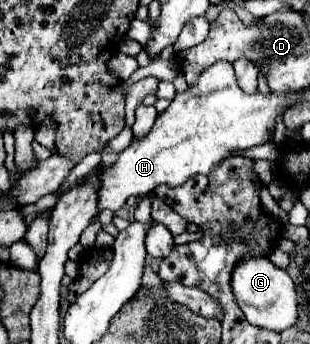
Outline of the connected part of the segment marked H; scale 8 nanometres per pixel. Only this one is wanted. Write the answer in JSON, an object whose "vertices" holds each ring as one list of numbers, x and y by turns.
{"vertices":[[221,61,211,65,199,77,195,87,175,95,167,111,157,117,147,137,133,141,123,153,119,153,115,165,105,167,99,173,99,209,119,211,133,195,145,197,161,183,171,187,183,185,193,175,209,173,223,159,231,157,235,149,249,149,269,141,269,131,285,109,287,97,277,97,275,93,269,93,267,97,261,93,243,93,237,85,231,63]]}

